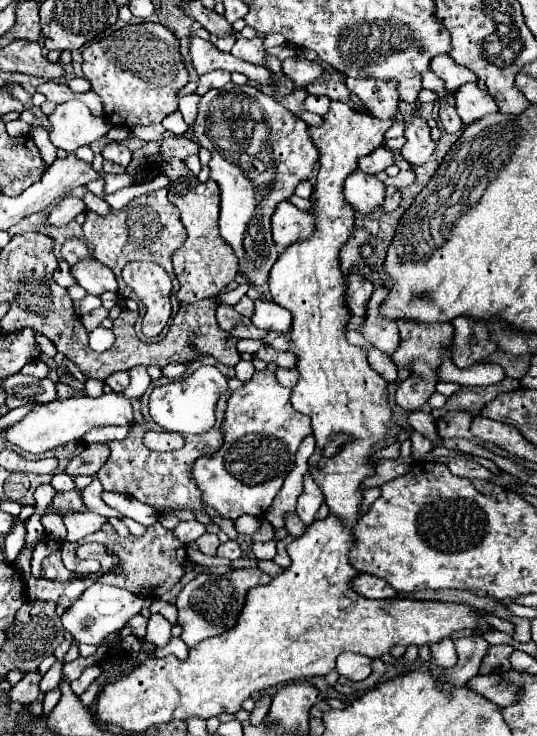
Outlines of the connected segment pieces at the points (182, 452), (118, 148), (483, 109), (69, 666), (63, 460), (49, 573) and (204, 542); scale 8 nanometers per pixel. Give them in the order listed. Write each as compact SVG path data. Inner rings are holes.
M226 391L220 401L218 401L218 409L216 409L216 425L202 435L184 435L186 445L178 451L166 451L166 453L158 453L158 451L150 451L144 447L142 443L142 435L146 429L146 419L142 425L130 425L130 433L126 435L124 441L112 441L108 443L112 449L110 461L100 469L100 481L102 487L106 491L118 491L118 493L128 493L132 497L136 497L142 503L152 505L158 513L168 511L168 509L204 509L212 523L216 523L230 539L238 537L238 531L234 527L232 519L224 519L220 517L220 513L216 513L212 507L208 507L202 501L202 493L200 489L196 491L196 481L192 477L192 465L196 459L200 457L210 457L214 455L224 441L222 435L222 419L224 419L224 407L226 407L226 399L230 397L230 391Z
M110 141L110 143L102 149L102 157L108 159L108 161L112 161L112 163L118 163L118 165L124 165L124 167L126 167L126 165L130 163L130 159L132 159L132 153L130 153L130 149L124 147L122 143Z
M476 83L474 85L462 85L462 89L454 95L454 101L456 101L456 111L458 111L464 127L472 125L474 121L482 119L484 115L498 111L490 93L480 89Z
M80 655L76 661L64 663L61 680L72 683L74 679L78 679L78 677L82 675L82 671L84 671L86 667L90 667L90 665L94 665L94 663L96 663L96 655L90 655L90 657L82 657L82 655Z
M70 443L58 446L50 451L47 451L41 456L56 457L56 459L58 459L58 467L54 470L54 473L51 474L54 476L65 470L68 465L68 461L70 461L74 455L78 455L78 453L82 451L82 447L84 447L84 443Z
M56 551L56 553L52 553L50 557L44 559L44 563L42 563L42 577L44 579L54 579L54 581L68 581L68 579L74 579L78 575L72 573L72 571L68 571L62 565L60 551Z
M204 533L202 537L198 537L198 539L194 541L194 547L196 547L198 551L202 551L204 555L216 555L218 545L220 545L220 541L218 541L218 537L212 535L212 533Z

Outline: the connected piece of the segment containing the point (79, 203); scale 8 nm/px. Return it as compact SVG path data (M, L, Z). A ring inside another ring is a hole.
M64 197L64 199L60 199L60 201L54 205L54 209L52 209L48 221L50 221L50 225L64 227L64 225L68 225L74 217L78 217L78 215L84 213L84 211L86 211L86 205L84 205L82 199Z

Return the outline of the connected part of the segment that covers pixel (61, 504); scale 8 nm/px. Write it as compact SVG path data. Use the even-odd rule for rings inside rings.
M68 491L68 493L58 493L52 501L52 511L64 515L66 511L86 511L84 503L80 497L76 497L76 491Z

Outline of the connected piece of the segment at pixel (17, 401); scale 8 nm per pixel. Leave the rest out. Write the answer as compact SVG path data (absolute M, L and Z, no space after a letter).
M12 375L2 381L6 389L6 405L10 409L22 407L28 403L48 403L58 397L56 393L56 383L50 379L36 379L30 375Z

